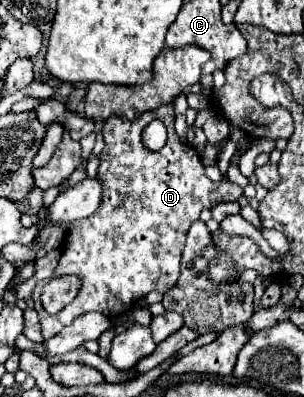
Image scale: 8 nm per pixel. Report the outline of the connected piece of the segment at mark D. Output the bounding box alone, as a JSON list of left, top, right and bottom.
[32,104,242,340]

